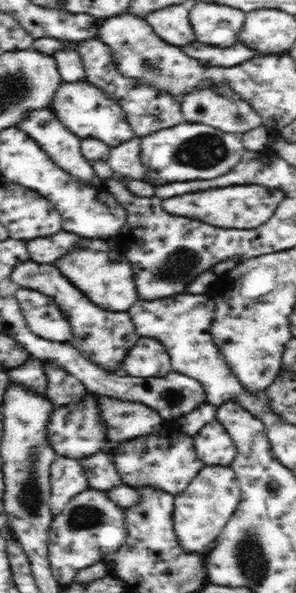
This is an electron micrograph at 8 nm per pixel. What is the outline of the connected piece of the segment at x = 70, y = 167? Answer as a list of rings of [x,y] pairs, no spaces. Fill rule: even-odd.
[[[39,109],[39,111],[32,111],[32,113],[21,123],[16,126],[18,129],[22,129],[23,132],[27,132],[27,135],[35,139],[39,146],[51,156],[55,164],[59,164],[59,167],[69,172],[69,174],[83,180],[86,185],[104,186],[104,179],[99,177],[93,166],[89,163],[87,158],[83,157],[81,152],[82,139],[77,135],[67,130],[65,125],[62,125],[56,115],[48,109]]]

